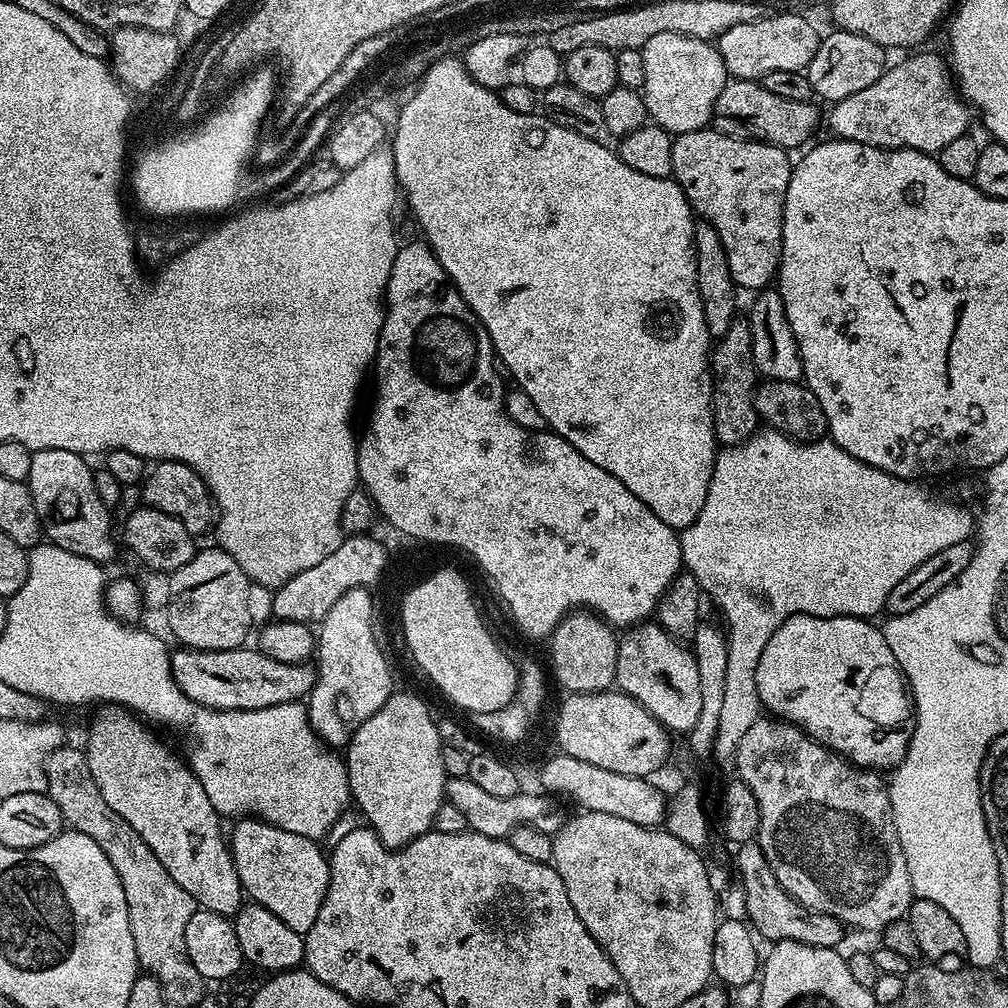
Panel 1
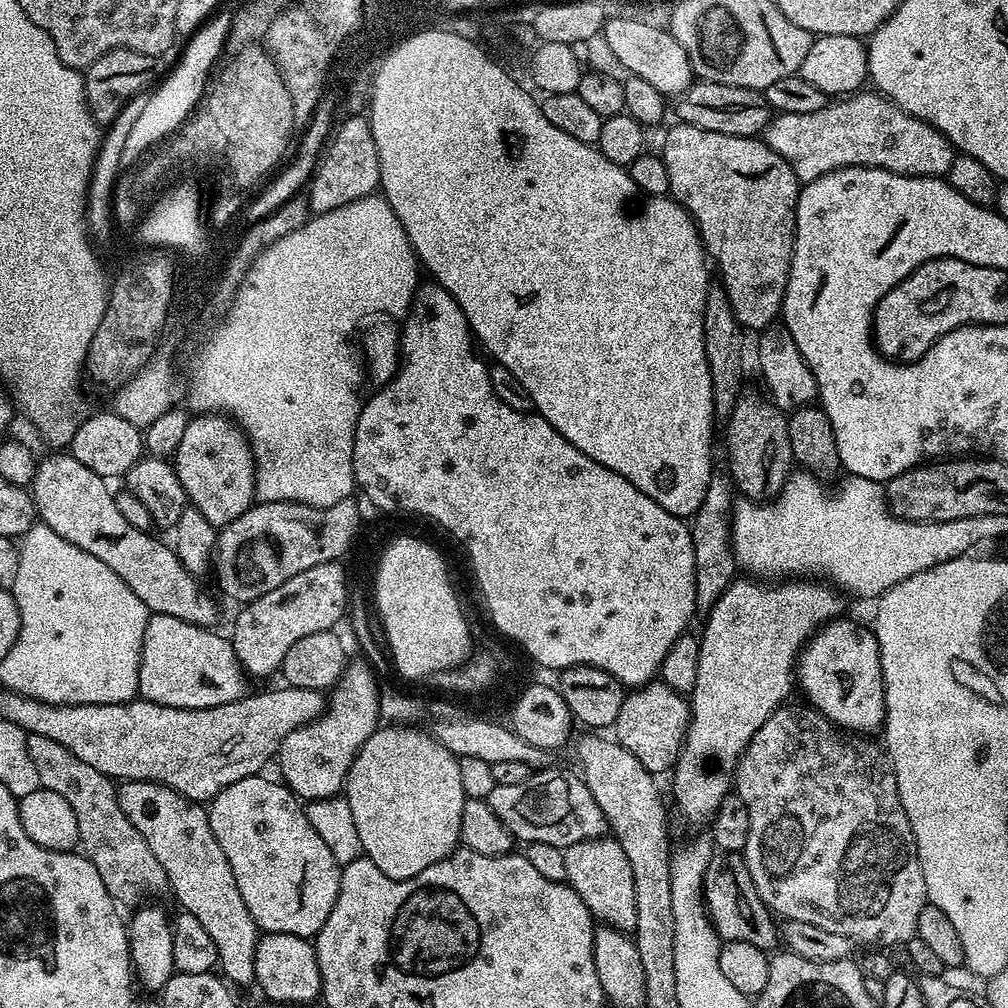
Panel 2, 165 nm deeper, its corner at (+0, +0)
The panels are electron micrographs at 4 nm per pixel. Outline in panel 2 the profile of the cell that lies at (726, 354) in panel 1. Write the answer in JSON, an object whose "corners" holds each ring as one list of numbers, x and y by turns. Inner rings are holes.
{"corners":[[741,391,734,410,726,417,728,424,728,466,735,491,741,497,757,502,767,502,780,495,789,476,794,471,794,461,790,450,788,416,781,412,771,399,759,396,756,392]]}

